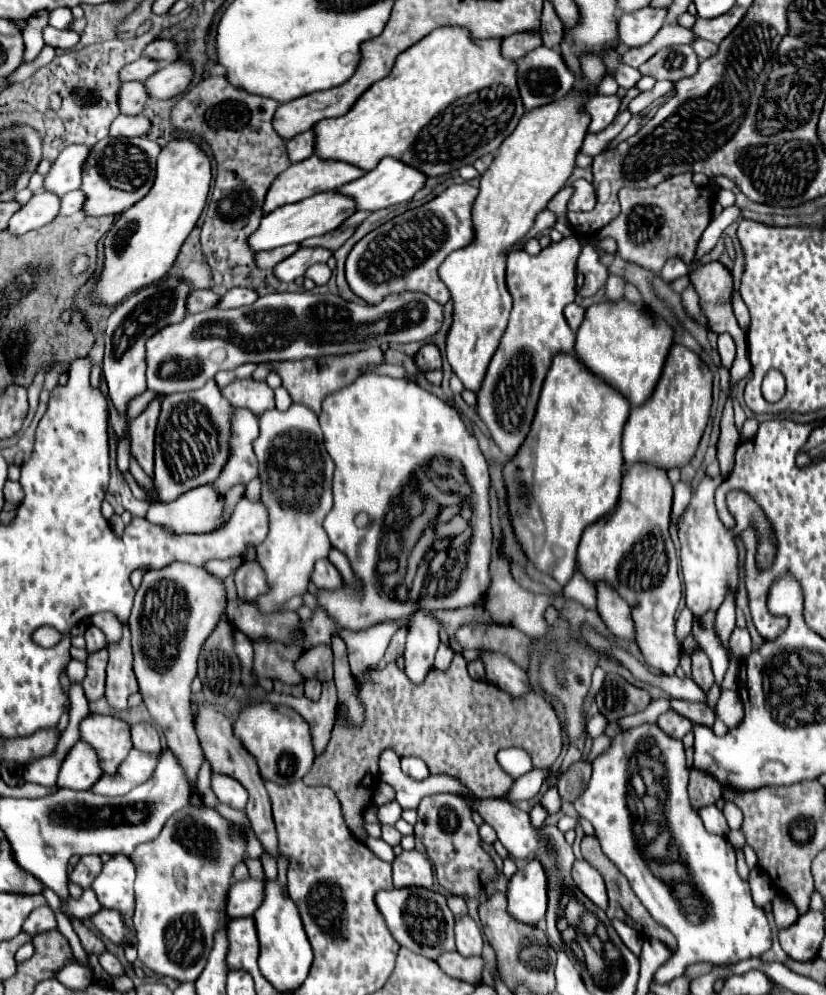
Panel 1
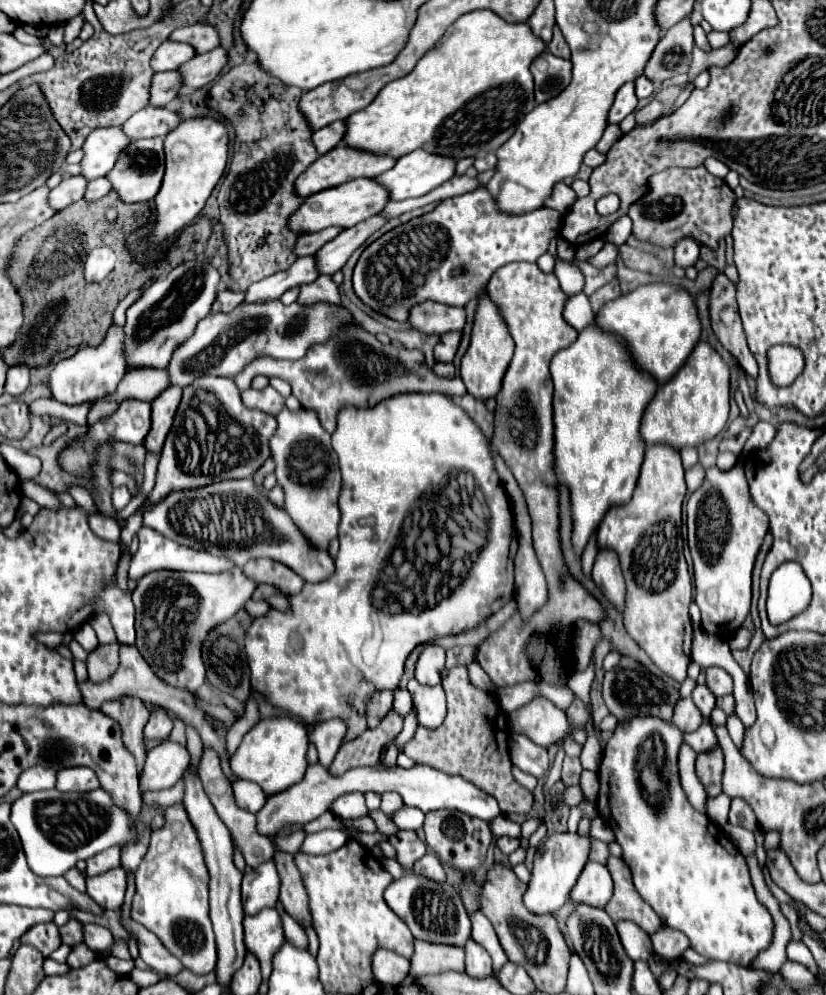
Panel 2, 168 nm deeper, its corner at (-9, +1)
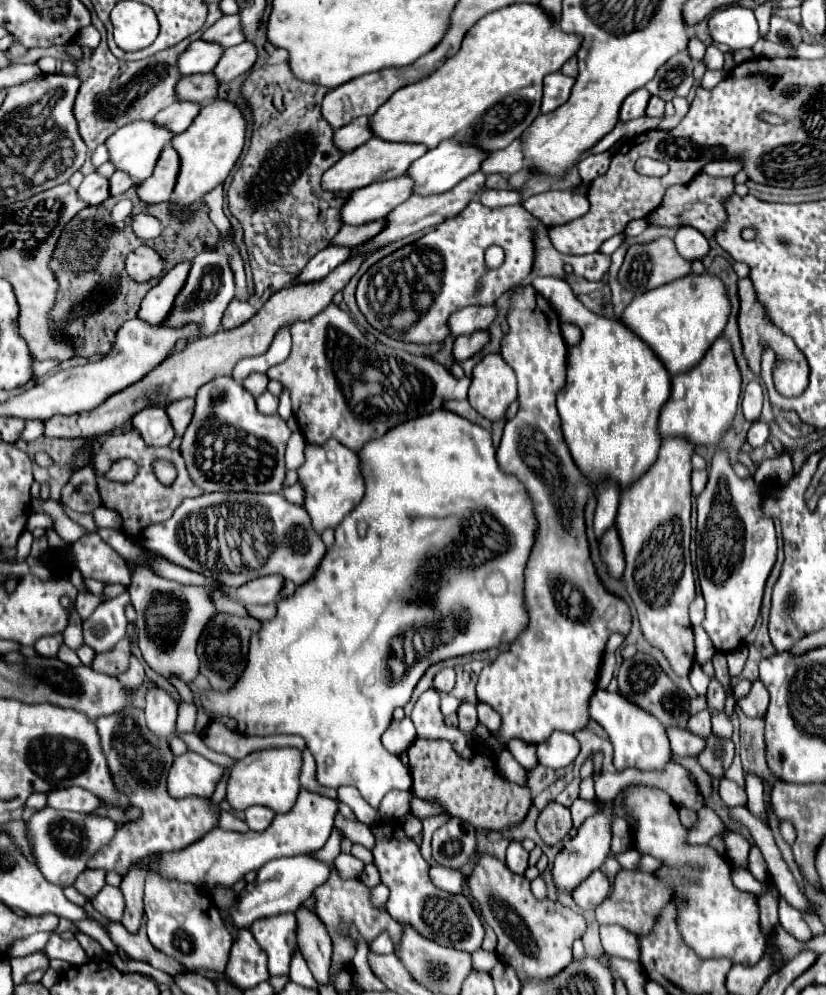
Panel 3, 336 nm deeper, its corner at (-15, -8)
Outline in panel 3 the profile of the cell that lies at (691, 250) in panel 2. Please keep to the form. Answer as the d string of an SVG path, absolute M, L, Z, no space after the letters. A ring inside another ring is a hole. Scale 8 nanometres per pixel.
M682 227L682 229L678 229L678 233L674 237L674 243L676 243L678 253L684 259L688 259L688 261L702 259L708 253L708 241L706 241L706 237L698 229L694 229L694 227Z

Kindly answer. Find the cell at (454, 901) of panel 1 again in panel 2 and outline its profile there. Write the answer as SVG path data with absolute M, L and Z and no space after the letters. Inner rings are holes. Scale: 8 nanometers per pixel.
M472 912L470 914L470 920L472 920L472 938L478 944L482 944L484 948L488 948L488 952L492 956L494 972L500 972L502 966L508 962L508 956L502 950L502 946L498 942L498 936L496 936L492 924L490 924L490 920L482 912Z

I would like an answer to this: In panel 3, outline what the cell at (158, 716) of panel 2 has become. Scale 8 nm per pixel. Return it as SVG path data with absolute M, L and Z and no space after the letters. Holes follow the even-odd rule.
M154 687L146 691L146 723L160 737L172 737L176 731L176 701L168 691Z

